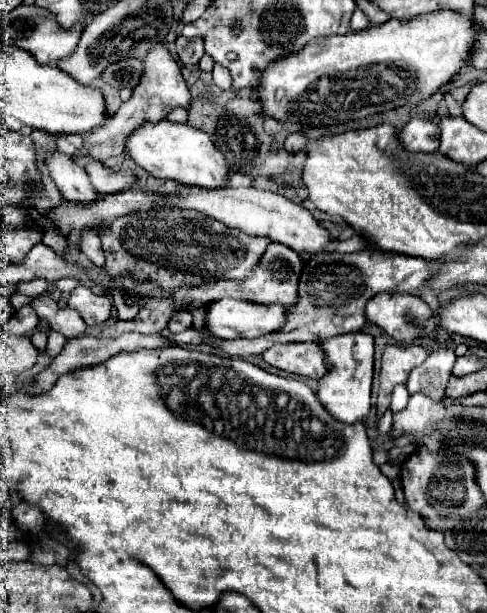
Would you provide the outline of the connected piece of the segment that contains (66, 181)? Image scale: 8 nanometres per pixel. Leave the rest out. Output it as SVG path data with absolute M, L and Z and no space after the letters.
M61 152L49 154L47 166L49 166L51 178L55 180L55 184L61 190L65 200L89 204L89 202L95 202L101 196L95 190L95 186L89 182L85 168L79 166L75 160L67 158L65 154L61 154Z

